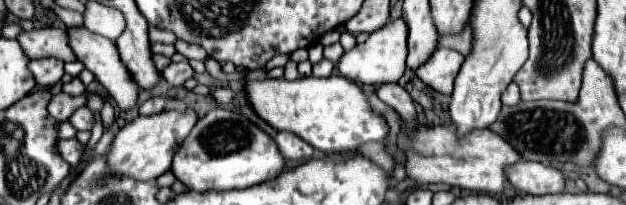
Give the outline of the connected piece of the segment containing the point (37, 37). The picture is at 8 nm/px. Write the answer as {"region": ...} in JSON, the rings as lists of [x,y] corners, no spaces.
{"region":[[[44,27],[44,29],[34,29],[34,31],[24,31],[18,37],[18,41],[30,59],[56,57],[66,63],[76,59],[66,43],[66,33],[62,29]]]}

